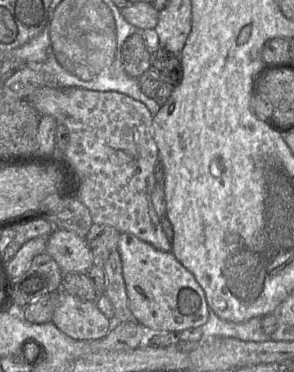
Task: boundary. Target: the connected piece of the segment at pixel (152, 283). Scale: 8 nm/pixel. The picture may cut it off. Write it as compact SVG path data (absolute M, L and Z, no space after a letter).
M120 232L118 250L129 309L135 318L134 321L147 330L147 336L151 334L151 331L181 332L202 327L207 322L209 307L205 293L194 275L175 258L172 252L160 251L134 234L126 232Z

